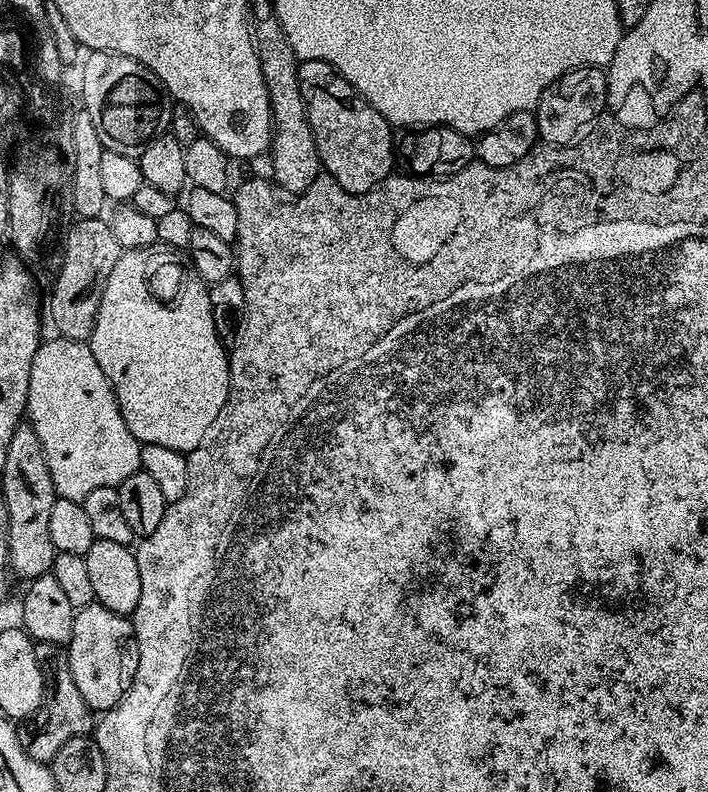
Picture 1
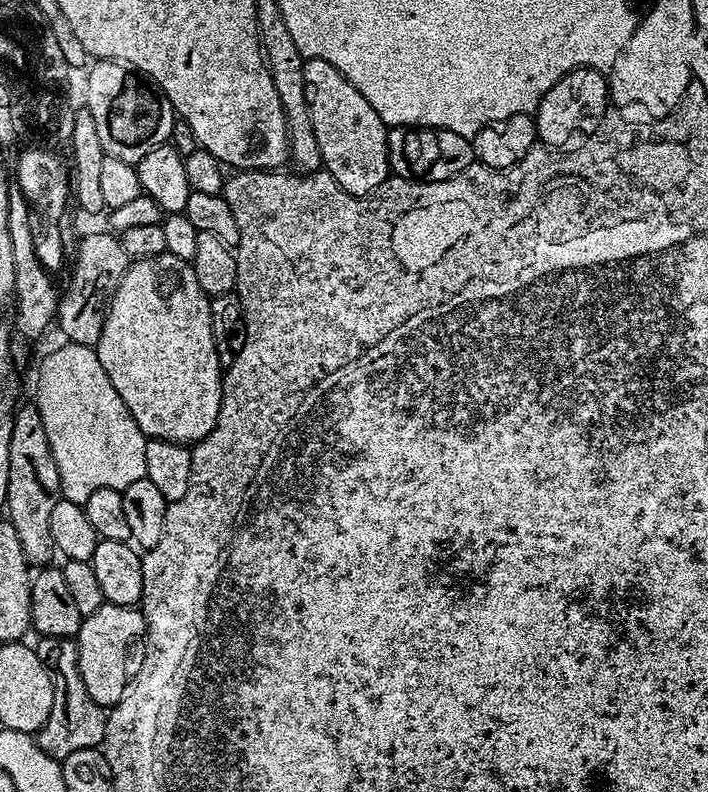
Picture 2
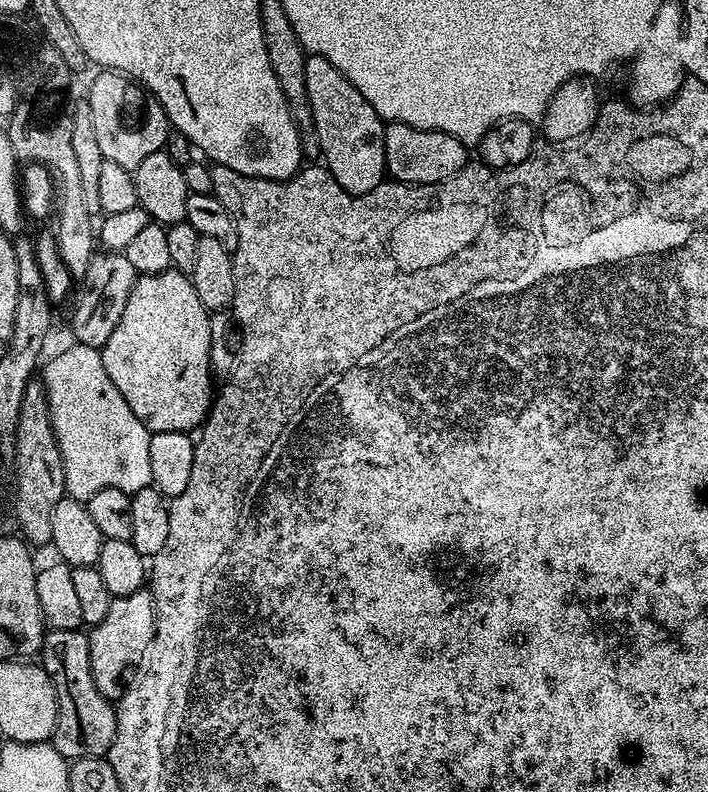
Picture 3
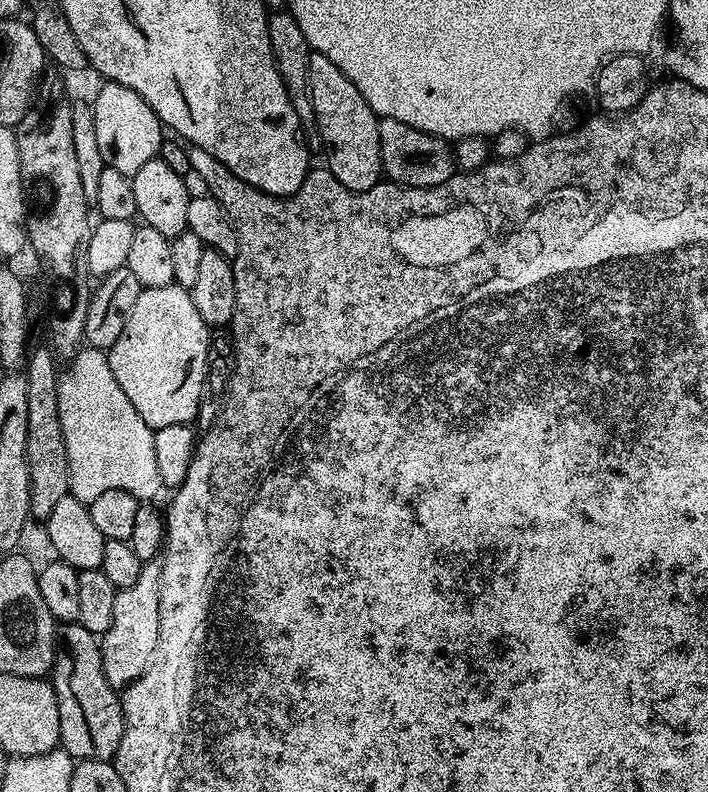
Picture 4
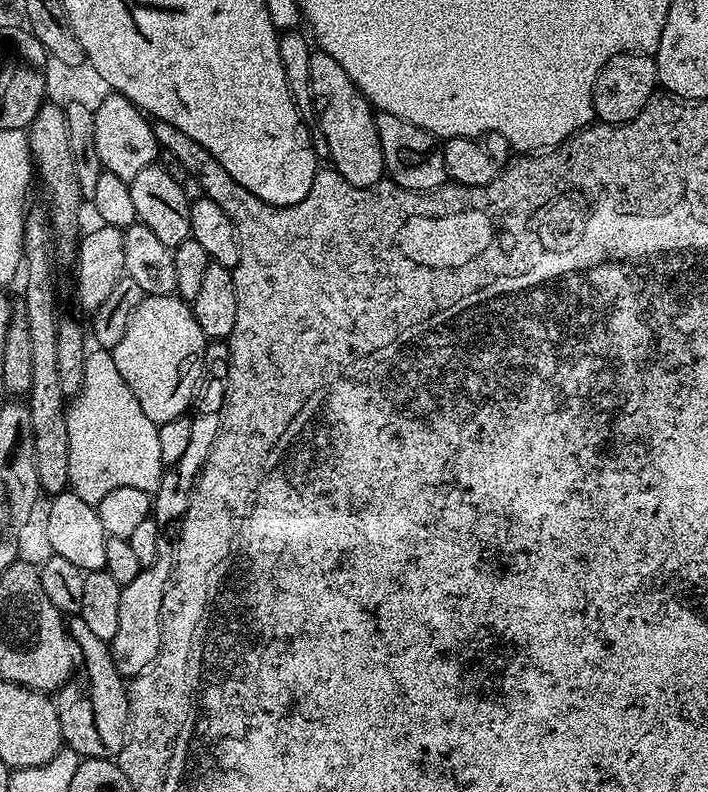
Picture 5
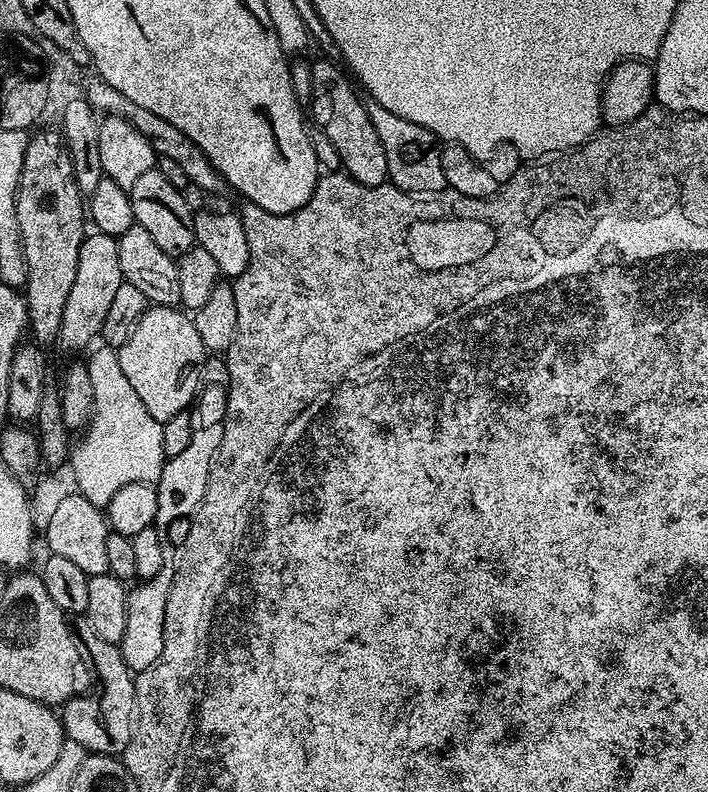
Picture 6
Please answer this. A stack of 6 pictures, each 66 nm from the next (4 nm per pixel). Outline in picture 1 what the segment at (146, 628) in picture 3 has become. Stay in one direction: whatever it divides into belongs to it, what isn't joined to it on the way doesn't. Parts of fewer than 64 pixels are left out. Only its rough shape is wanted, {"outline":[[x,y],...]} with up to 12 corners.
{"outline":[[76,609],[70,674],[93,713],[128,691],[129,617]]}

